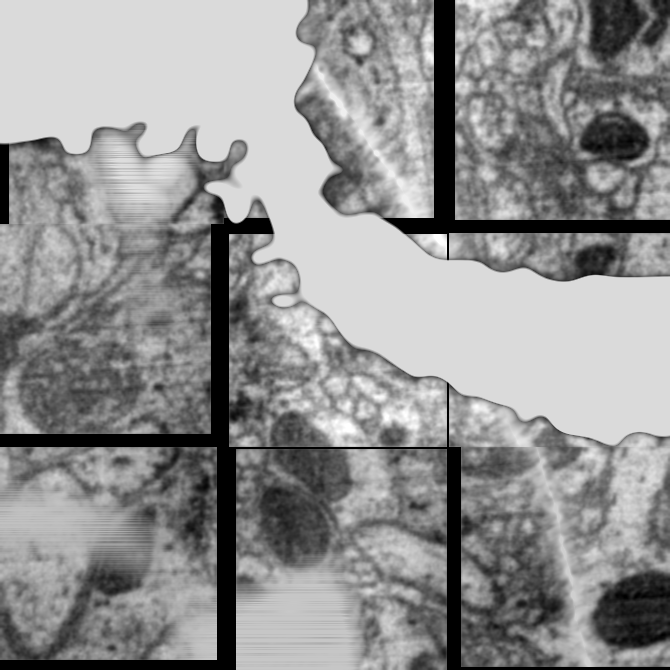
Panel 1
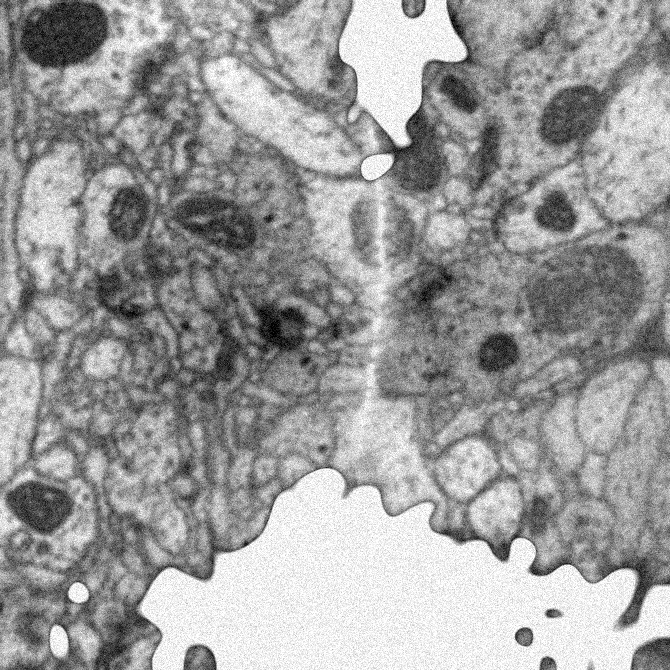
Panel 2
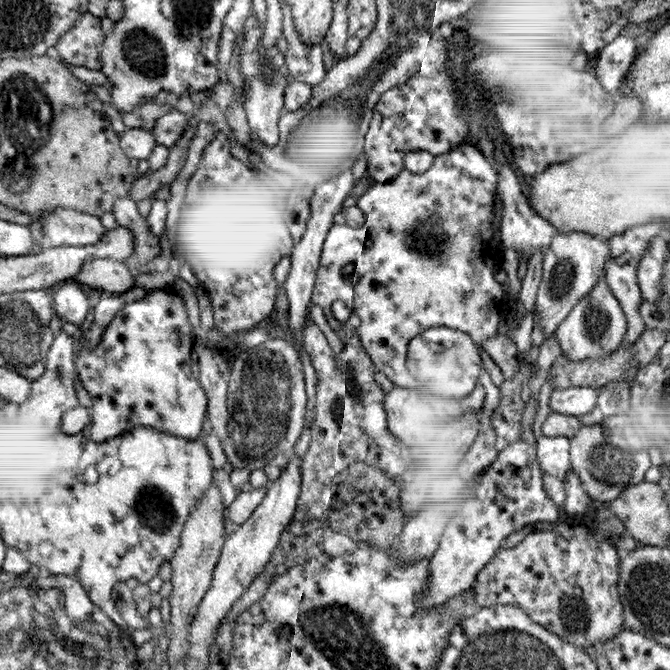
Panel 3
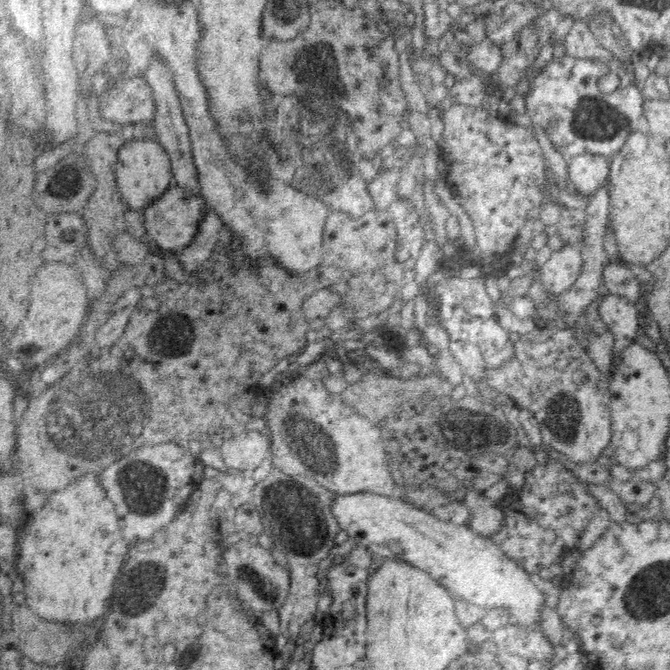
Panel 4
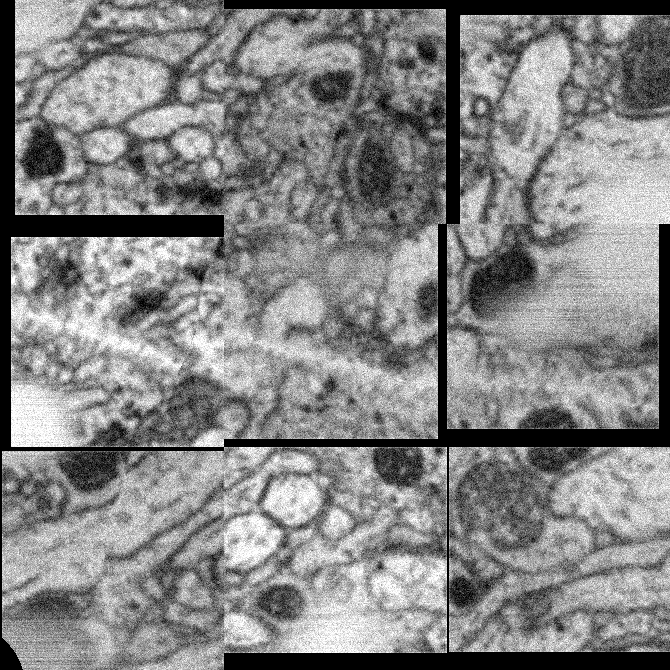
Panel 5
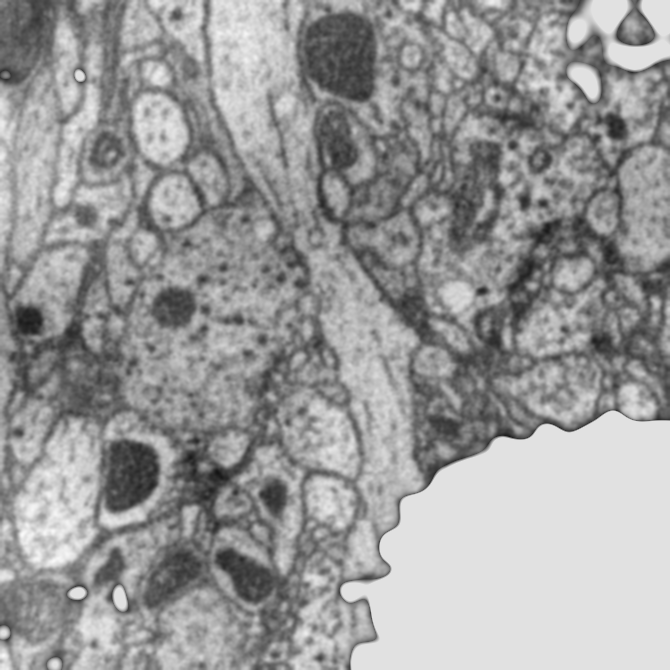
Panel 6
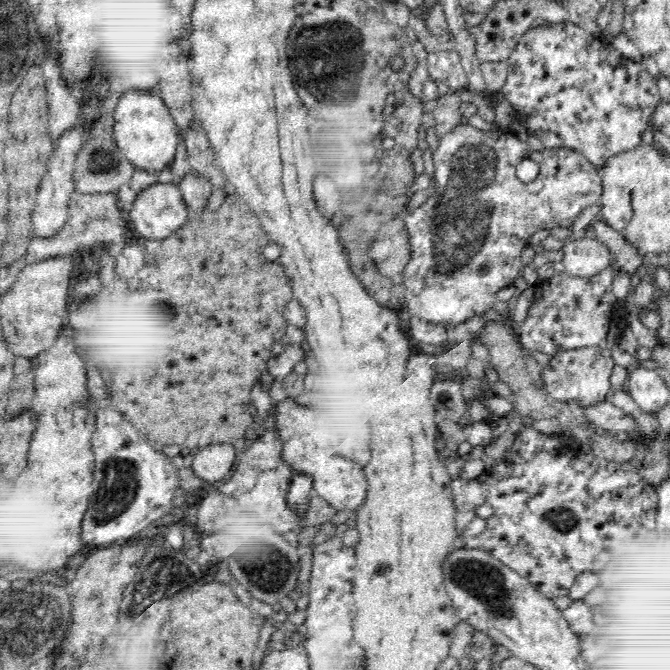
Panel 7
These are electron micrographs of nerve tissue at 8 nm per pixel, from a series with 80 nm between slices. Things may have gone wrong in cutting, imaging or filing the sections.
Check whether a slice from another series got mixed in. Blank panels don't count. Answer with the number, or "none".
3

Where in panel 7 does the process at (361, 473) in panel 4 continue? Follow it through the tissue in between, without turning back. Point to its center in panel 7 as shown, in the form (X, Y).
(310, 444)

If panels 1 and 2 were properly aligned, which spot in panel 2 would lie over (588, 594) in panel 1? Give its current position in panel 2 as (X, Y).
(114, 54)

